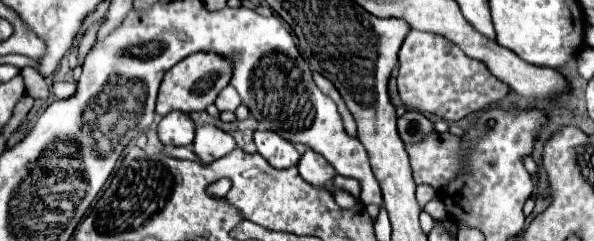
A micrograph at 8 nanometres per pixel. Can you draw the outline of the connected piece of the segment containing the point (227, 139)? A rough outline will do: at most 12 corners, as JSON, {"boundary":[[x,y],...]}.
{"boundary":[[201,126],[193,152],[213,162],[235,148],[231,134]]}

